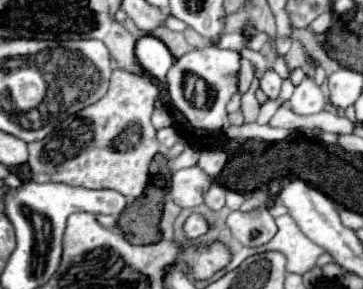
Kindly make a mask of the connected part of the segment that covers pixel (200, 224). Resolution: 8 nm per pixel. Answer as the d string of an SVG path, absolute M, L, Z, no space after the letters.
M191 214L189 220L185 222L185 232L187 232L187 238L189 238L189 240L197 240L197 238L203 236L207 230L209 230L209 226L207 226L205 218L199 216L199 214Z

